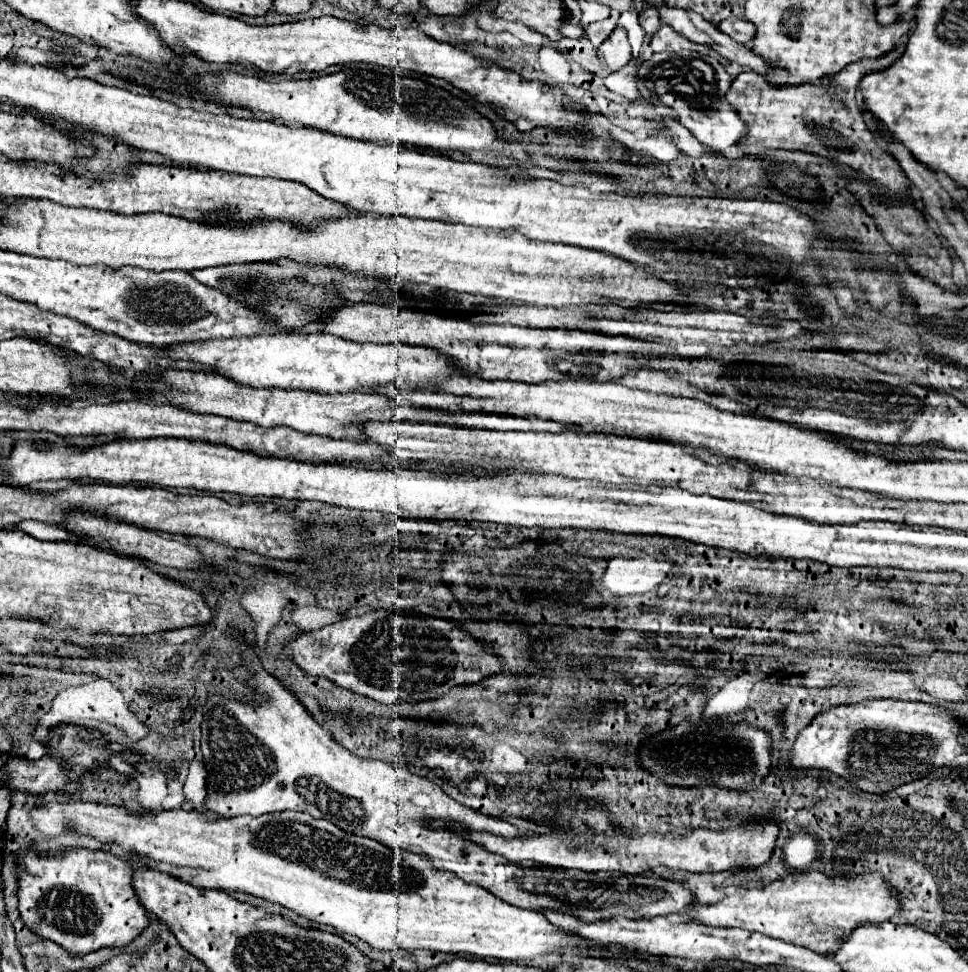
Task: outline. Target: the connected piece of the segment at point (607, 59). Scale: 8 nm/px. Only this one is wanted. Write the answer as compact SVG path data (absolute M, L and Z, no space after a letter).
M616 27L612 35L598 47L598 59L610 67L610 71L618 71L632 59L632 47L628 43L628 35L624 27Z

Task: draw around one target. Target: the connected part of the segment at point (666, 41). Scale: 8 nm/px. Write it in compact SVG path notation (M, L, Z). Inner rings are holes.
M662 25L652 41L650 41L650 49L654 53L660 53L660 51L682 51L682 49L690 49L690 51L698 51L702 55L712 55L712 49L708 45L694 45L692 41L686 41L686 37L680 37L680 33L674 33L674 29L670 29L670 25Z

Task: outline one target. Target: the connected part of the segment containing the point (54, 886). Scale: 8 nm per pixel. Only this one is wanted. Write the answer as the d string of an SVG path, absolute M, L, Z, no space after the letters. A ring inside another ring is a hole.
M74 847L56 855L34 849L20 851L18 857L18 911L24 925L42 939L62 945L72 955L84 955L102 947L124 947L148 925L146 909L132 889L130 865L106 851Z

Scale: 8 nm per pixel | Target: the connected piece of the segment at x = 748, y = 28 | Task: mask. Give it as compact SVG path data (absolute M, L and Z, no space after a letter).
M724 19L722 25L718 23L718 29L722 29L722 33L730 35L738 43L750 45L750 41L754 41L754 25L750 25L746 19Z

